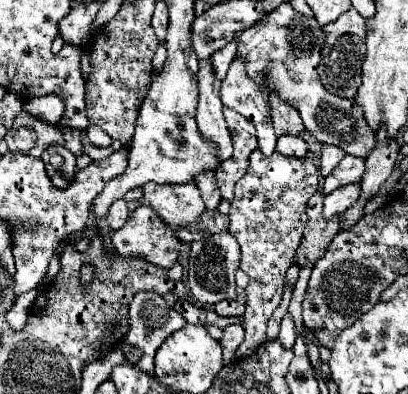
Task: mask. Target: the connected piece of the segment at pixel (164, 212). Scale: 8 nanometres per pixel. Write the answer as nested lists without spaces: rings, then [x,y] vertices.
[[[144,184],[144,200],[172,228],[188,226],[204,212],[196,184]]]

